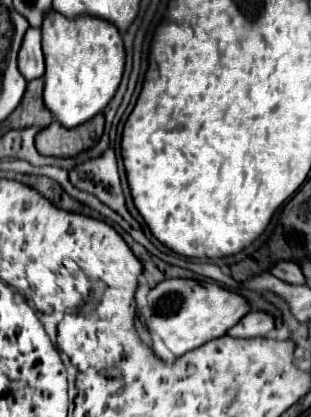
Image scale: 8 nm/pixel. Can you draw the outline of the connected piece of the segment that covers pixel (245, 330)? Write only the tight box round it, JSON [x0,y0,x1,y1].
[227,311,273,339]

